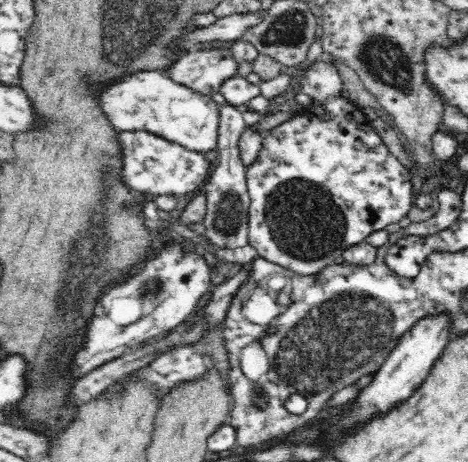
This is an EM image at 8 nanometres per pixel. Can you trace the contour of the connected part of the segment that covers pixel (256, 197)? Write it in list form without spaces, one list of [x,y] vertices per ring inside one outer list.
[[[323,59],[314,61],[302,73],[299,84],[300,92],[310,97],[312,102],[298,111],[297,115],[265,133],[262,138],[262,148],[258,158],[256,158],[254,163],[246,167],[245,179],[249,199],[251,200],[248,210],[248,240],[252,248],[257,250],[258,257],[282,266],[285,270],[289,269],[300,275],[312,276],[322,272],[326,266],[334,264],[334,260],[338,260],[347,248],[364,242],[365,238],[370,236],[372,232],[384,229],[388,224],[396,224],[400,219],[406,217],[412,207],[414,197],[412,197],[412,183],[410,183],[411,175],[409,170],[403,167],[398,159],[389,152],[386,144],[377,134],[376,128],[372,125],[372,121],[366,118],[362,109],[343,96],[343,91],[345,90],[344,82],[334,63]]]

